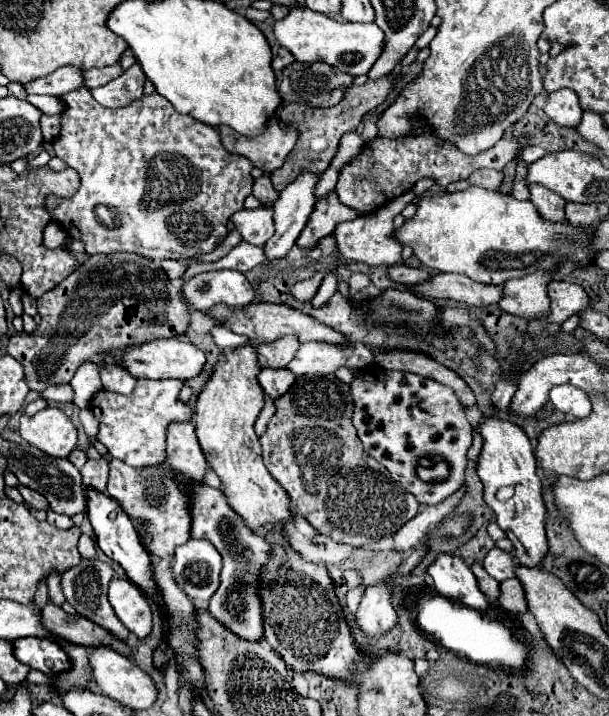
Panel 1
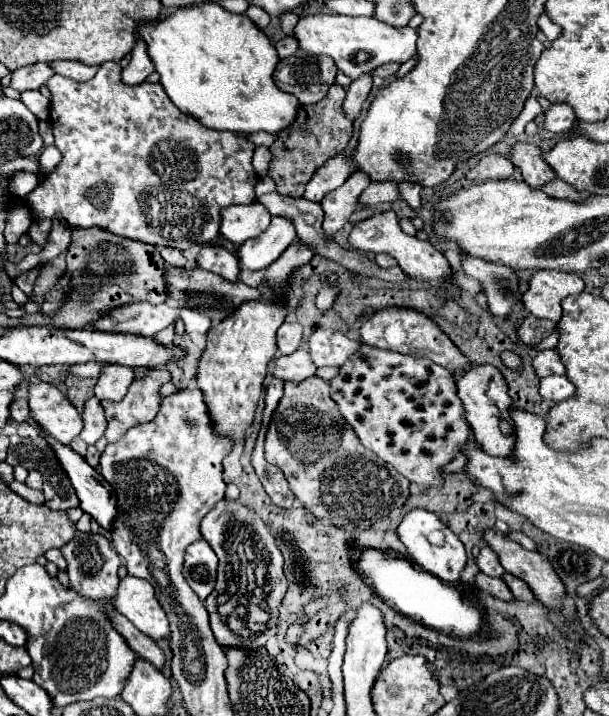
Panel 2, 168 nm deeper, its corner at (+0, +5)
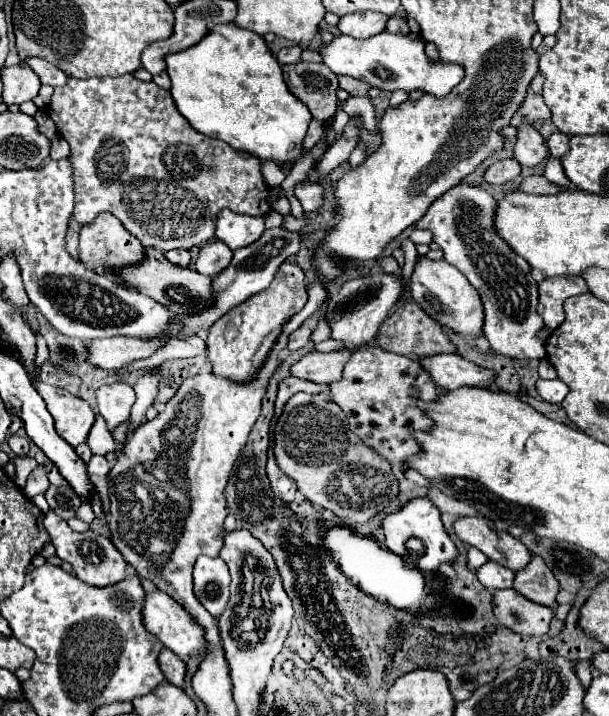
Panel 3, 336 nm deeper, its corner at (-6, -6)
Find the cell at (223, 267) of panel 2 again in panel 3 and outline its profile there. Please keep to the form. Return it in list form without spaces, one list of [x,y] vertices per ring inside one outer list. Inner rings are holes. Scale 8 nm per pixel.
[[[208,241],[200,249],[200,255],[196,259],[196,271],[208,277],[214,277],[218,275],[218,271],[224,271],[230,265],[230,259],[232,259],[232,251],[222,241],[218,243]]]

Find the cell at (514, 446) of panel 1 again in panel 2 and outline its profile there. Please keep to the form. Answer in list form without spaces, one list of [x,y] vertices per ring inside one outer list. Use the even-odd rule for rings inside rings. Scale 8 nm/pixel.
[[[472,364],[466,372],[456,376],[454,380],[456,380],[456,388],[458,388],[456,394],[462,400],[462,406],[466,410],[466,420],[468,420],[476,440],[480,442],[480,446],[488,454],[510,456],[514,436],[504,434],[502,428],[504,428],[504,424],[512,426],[512,420],[510,420],[510,414],[508,414],[512,400],[508,396],[508,388],[506,388],[506,380],[504,380],[502,372],[494,366],[490,366],[490,364]]]

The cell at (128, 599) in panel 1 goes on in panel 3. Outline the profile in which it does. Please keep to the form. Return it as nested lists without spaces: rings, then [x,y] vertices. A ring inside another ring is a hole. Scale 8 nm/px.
[[[162,591],[146,593],[142,621],[146,631],[178,657],[188,657],[204,647],[204,629],[194,623],[184,607]]]

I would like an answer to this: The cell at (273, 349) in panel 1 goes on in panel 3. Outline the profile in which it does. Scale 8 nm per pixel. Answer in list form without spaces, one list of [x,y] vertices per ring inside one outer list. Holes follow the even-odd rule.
[[[302,325],[294,333],[290,333],[290,337],[288,337],[288,349],[290,351],[296,351],[296,349],[304,347],[310,341],[310,335],[312,335],[312,331],[306,325]]]

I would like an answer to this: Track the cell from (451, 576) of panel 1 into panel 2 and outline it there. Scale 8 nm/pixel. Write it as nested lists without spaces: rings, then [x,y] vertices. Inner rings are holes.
[[[412,508],[398,524],[398,538],[406,546],[410,558],[426,572],[438,576],[444,582],[458,582],[460,570],[466,566],[466,550],[458,536],[448,528],[448,524],[426,508]]]

